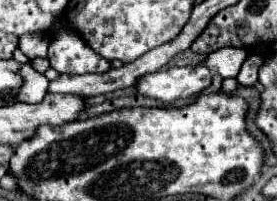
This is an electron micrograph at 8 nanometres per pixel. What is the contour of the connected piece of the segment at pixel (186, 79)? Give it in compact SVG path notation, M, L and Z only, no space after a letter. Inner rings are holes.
M206 65L198 67L172 67L156 73L148 73L140 79L138 91L146 97L158 99L162 103L172 103L176 99L192 97L212 83L212 73Z

